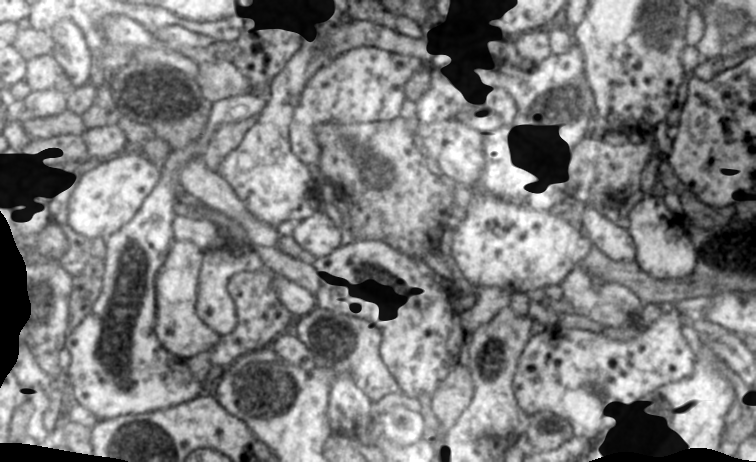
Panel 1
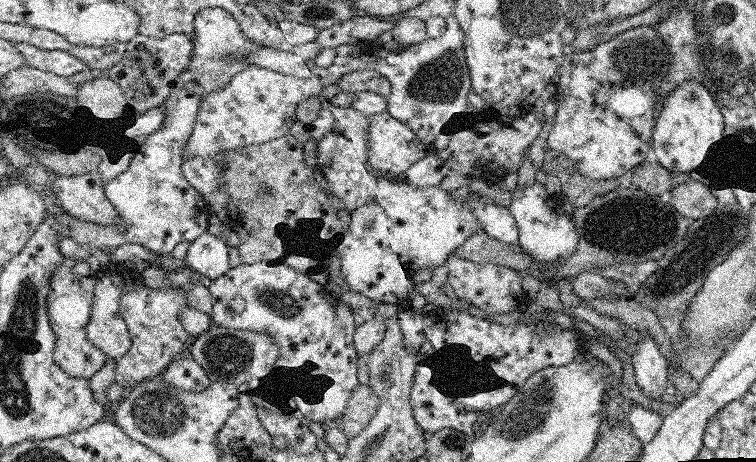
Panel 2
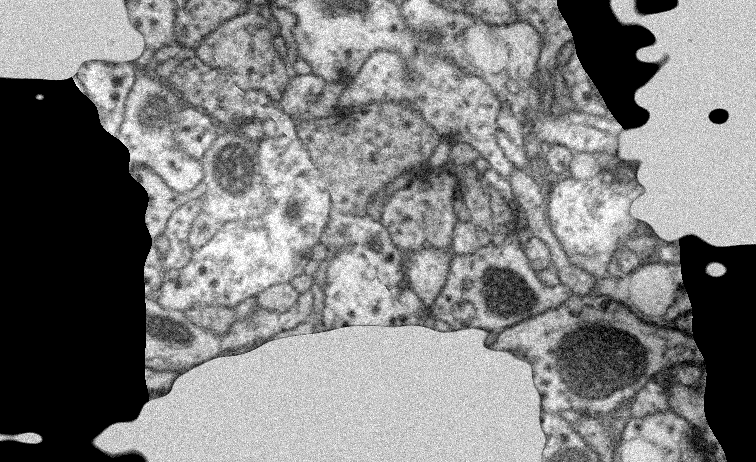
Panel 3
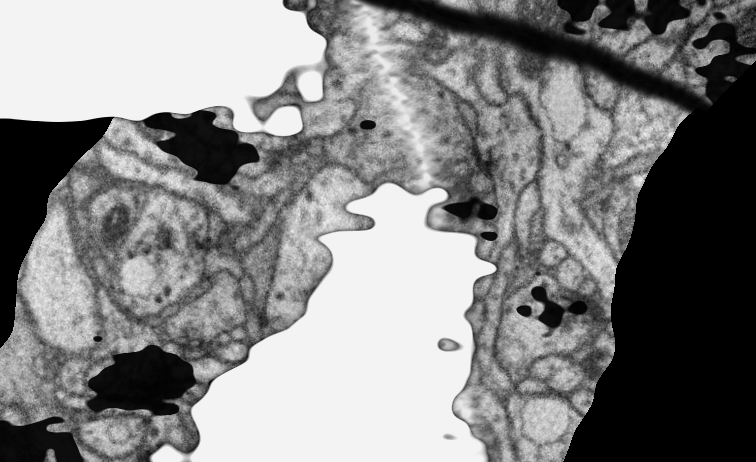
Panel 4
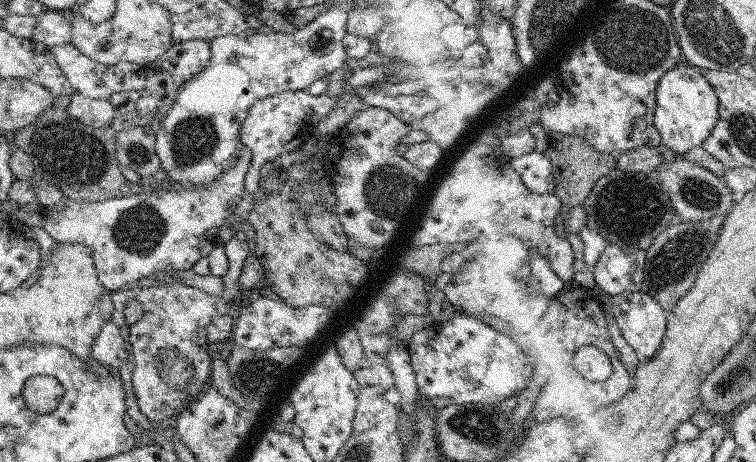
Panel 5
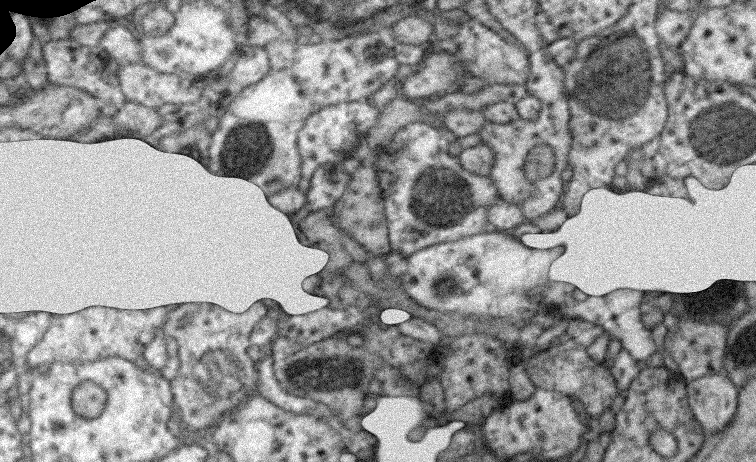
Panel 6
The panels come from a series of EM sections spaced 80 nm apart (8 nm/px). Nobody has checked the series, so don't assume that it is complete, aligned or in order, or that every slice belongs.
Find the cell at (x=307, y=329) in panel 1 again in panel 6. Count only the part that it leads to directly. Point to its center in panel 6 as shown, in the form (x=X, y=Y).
(x=338, y=372)

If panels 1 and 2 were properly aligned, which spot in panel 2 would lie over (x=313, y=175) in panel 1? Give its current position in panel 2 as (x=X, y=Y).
(x=204, y=196)

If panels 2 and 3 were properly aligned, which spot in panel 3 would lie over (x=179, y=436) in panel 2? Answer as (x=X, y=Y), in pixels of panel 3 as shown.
(x=139, y=141)

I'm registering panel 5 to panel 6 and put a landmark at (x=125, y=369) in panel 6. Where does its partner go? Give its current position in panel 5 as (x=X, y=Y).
(x=76, y=364)

